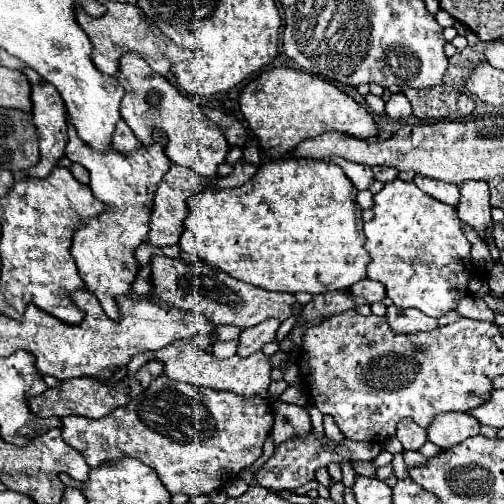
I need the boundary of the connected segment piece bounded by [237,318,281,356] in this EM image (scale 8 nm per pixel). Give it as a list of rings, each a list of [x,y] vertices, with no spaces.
[[[267,318],[265,322],[261,322],[257,326],[251,326],[249,330],[243,330],[241,336],[239,336],[237,354],[239,356],[249,356],[249,354],[261,350],[263,344],[275,342],[275,334],[277,334],[279,326],[281,326],[281,320]]]

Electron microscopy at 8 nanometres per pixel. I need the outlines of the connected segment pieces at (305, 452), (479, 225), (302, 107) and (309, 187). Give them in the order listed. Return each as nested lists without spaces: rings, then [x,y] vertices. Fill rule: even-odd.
[[[313,434],[309,438],[295,438],[287,440],[283,444],[275,446],[275,454],[259,468],[257,472],[257,482],[263,488],[269,488],[273,492],[277,490],[295,490],[303,486],[305,482],[315,478],[317,468],[327,466],[329,462],[343,462],[343,460],[375,460],[381,452],[381,446],[375,442],[353,442],[353,440],[343,440],[341,444],[335,444],[331,440],[317,440]]]
[[[465,182],[461,186],[461,200],[457,212],[459,218],[487,242],[485,234],[493,230],[493,220],[489,206],[489,188],[485,182]]]
[[[281,66],[259,74],[241,90],[239,106],[251,132],[259,140],[259,146],[273,158],[289,154],[303,138],[313,138],[325,130],[341,130],[357,138],[377,136],[375,120],[361,104],[331,82],[303,70]]]
[[[281,158],[267,161],[259,166],[259,172],[243,186],[237,188],[225,188],[225,190],[205,190],[187,200],[189,212],[183,222],[183,236],[179,246],[193,254],[203,258],[207,264],[231,274],[233,278],[239,278],[243,282],[249,282],[253,286],[265,288],[265,290],[275,290],[275,292],[309,292],[309,294],[321,294],[325,290],[345,290],[353,286],[355,282],[363,280],[367,276],[367,264],[369,264],[369,254],[365,252],[365,234],[363,234],[363,220],[361,220],[361,208],[355,202],[355,186],[351,180],[345,176],[345,172],[327,160],[315,160],[312,158]]]

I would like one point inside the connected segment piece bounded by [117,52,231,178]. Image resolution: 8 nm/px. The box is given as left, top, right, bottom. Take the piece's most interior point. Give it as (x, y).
(193, 140)

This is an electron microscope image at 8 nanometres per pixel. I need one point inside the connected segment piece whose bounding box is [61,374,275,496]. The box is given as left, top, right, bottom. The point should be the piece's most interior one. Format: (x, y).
(197, 439)

